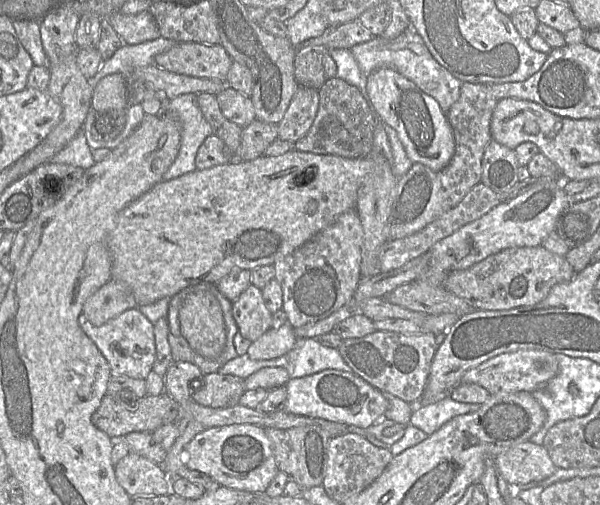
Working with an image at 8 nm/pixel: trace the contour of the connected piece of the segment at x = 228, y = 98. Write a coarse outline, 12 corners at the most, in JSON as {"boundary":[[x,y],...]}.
{"boundary":[[226,87],[216,99],[224,117],[244,128],[256,119],[251,98]]}

